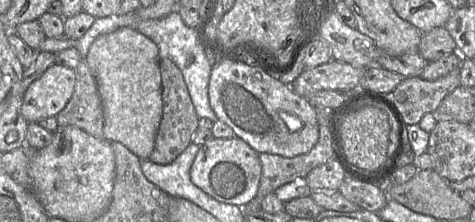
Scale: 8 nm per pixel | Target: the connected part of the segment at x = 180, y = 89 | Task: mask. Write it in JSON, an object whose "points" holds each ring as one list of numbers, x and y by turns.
{"points":[[163,58,160,59,159,67,162,82,162,118,149,160,157,164,169,164,192,142,195,131,198,129,199,118,178,66,171,59]]}

